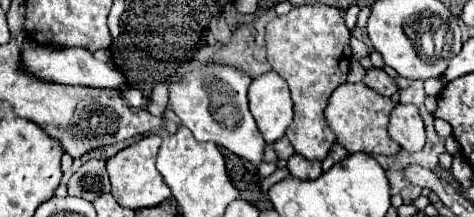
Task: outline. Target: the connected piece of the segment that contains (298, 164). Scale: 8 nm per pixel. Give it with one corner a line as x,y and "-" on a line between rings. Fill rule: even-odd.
294,153
288,159
288,171
292,177
298,177
302,180
314,180
322,174
321,162
319,161
306,161
302,155

